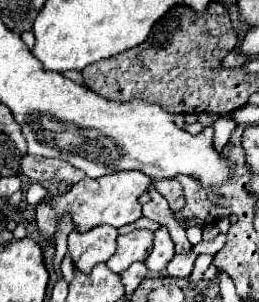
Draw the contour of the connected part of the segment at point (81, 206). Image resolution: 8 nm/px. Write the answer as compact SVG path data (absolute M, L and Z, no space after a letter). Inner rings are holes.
M138 170L114 172L114 174L108 174L102 178L82 178L68 192L50 196L36 206L38 230L46 238L52 238L52 234L56 230L56 220L64 212L72 214L74 226L80 230L90 230L92 226L98 226L98 224L110 224L114 228L120 228L124 224L130 224L130 222L142 218L142 204L138 202L138 198L142 194L146 194L150 186L152 186L152 178Z

